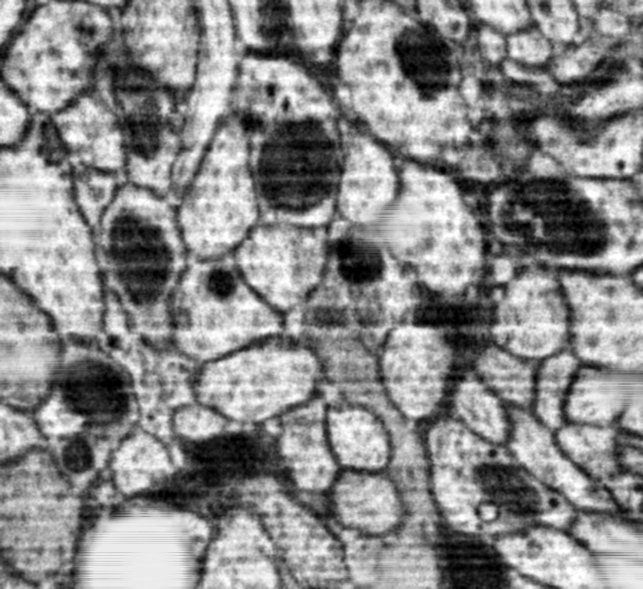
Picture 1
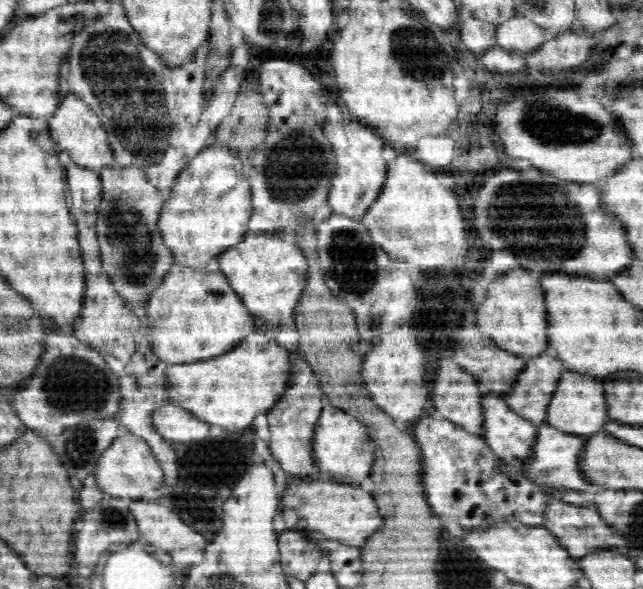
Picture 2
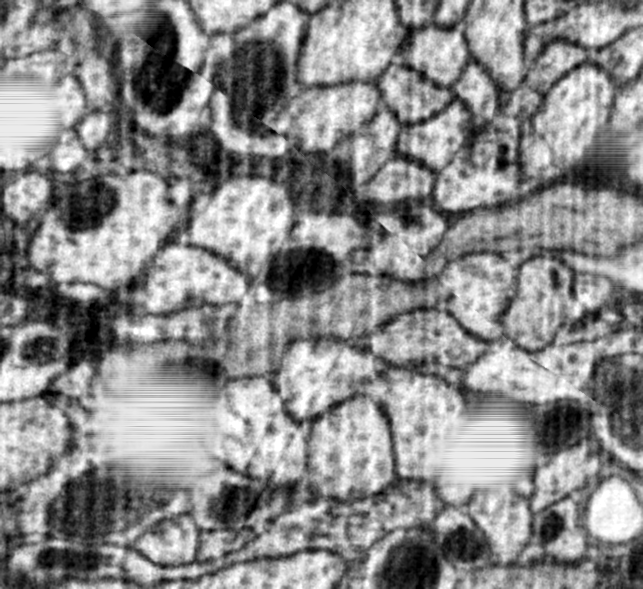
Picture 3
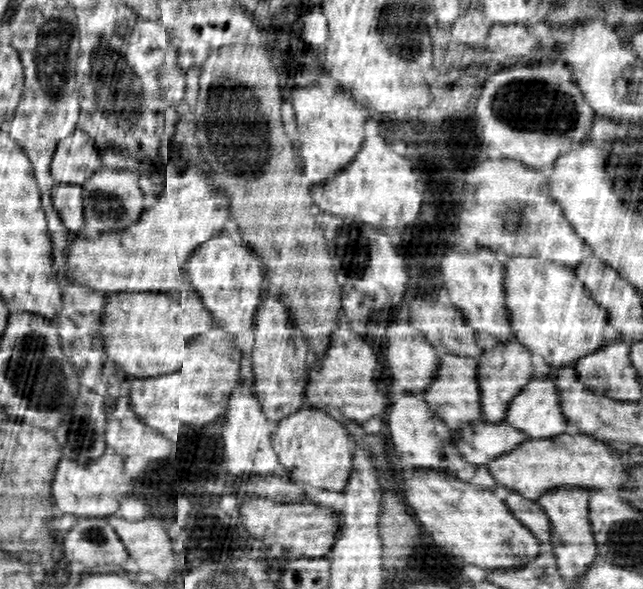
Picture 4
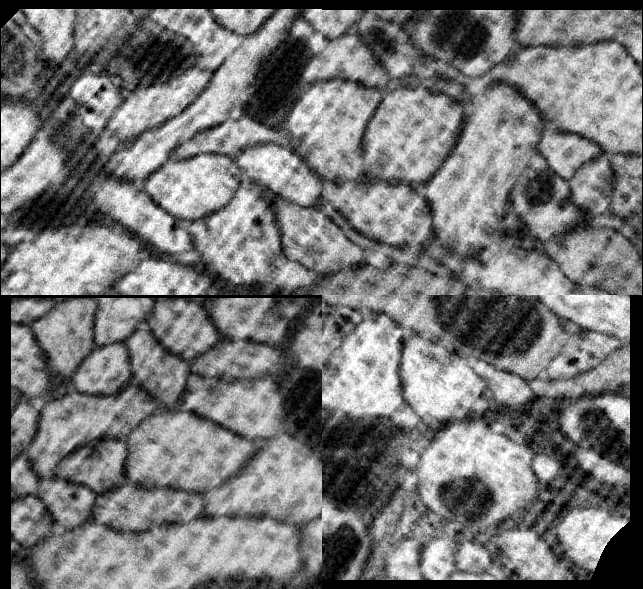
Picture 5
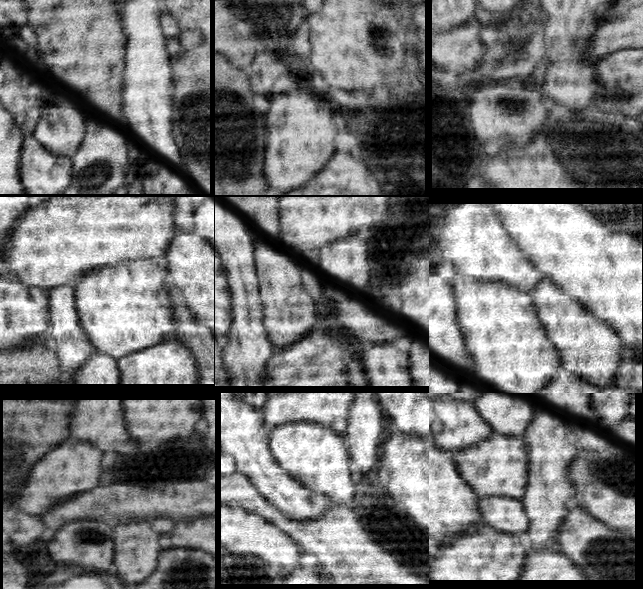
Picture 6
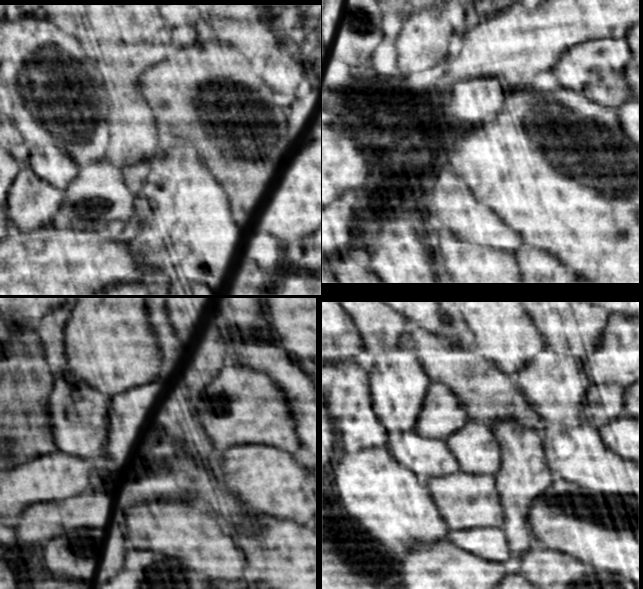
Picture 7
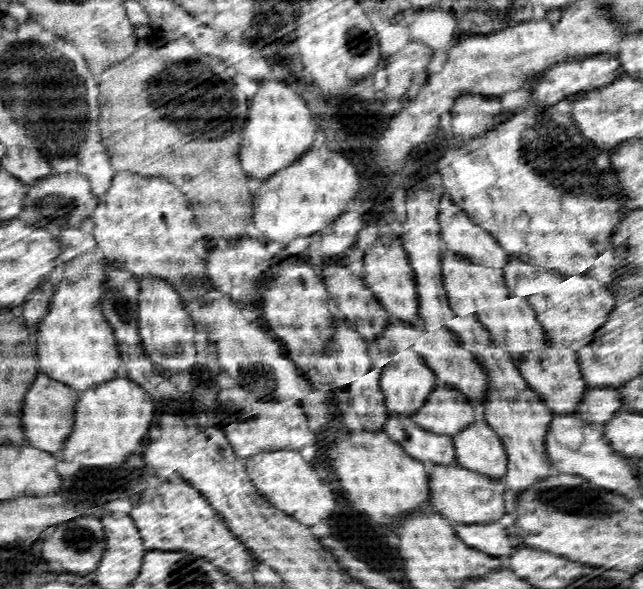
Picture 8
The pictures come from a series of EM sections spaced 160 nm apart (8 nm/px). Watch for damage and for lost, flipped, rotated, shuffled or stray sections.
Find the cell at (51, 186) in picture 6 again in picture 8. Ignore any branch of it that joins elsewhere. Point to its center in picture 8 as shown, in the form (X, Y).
(3, 198)

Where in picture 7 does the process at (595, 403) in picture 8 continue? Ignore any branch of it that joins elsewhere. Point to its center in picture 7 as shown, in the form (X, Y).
(605, 400)

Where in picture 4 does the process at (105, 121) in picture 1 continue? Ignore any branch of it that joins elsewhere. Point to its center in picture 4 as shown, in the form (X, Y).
(77, 160)

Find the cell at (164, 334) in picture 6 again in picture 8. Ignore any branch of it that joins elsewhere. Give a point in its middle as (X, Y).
(76, 344)

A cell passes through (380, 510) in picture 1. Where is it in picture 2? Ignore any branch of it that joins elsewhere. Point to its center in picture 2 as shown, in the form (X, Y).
(334, 510)

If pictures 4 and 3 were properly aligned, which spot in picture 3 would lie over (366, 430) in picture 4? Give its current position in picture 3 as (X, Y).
(460, 246)

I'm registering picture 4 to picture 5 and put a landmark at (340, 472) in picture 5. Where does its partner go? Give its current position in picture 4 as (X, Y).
(449, 144)

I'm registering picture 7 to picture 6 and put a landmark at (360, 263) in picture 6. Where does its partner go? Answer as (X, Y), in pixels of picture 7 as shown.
(350, 235)

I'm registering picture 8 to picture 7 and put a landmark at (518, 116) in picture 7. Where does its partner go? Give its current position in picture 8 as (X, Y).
(523, 136)

